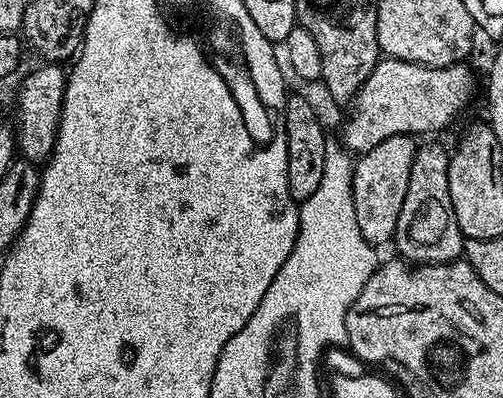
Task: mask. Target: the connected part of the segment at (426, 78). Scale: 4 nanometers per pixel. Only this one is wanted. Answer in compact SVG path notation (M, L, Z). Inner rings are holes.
M384 57L351 102L352 114L345 119L339 140L349 153L363 155L394 135L436 133L467 107L475 89L476 77L468 63L430 67Z

